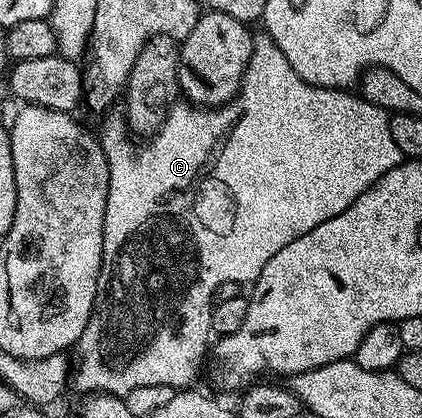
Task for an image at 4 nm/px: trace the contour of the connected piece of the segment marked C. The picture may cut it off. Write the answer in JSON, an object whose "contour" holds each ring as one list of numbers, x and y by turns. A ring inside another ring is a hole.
{"contour":[[263,35,253,47,253,55,243,72,243,80,239,82,239,91,235,98,218,107,200,107,190,103,176,103,169,111,165,123,138,149,136,142,129,136,122,116,111,117,103,125,101,144,107,156,109,167,109,191,105,203,105,219,103,220,103,262,99,276,99,290,95,296,95,310,91,312,85,331,79,336,79,385,86,391,106,391,110,394,126,395,137,387,168,385,177,391,194,386,199,377,199,364,204,364,213,341,211,331,211,306,215,300,215,292,221,283,233,280,234,283,254,283,259,278,265,263,301,235,313,231,325,219,333,219,333,215,341,215,369,187,381,179,393,167,403,162,401,147,393,140,391,119,386,109,377,107,366,101,362,95,345,89,326,89,310,85,293,71,289,59,281,53,277,43]]}

